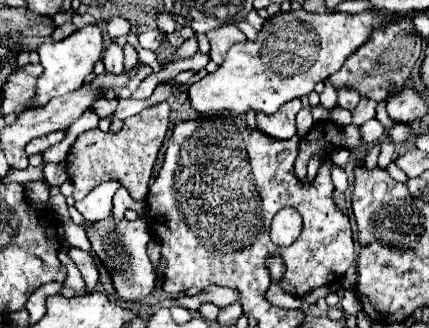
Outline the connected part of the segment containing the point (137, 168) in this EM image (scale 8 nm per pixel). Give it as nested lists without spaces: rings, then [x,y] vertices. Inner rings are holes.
[[[162,102],[128,118],[124,122],[124,128],[116,134],[112,132],[104,134],[98,128],[92,128],[80,134],[66,156],[66,168],[74,184],[74,194],[72,194],[74,200],[82,200],[90,190],[94,190],[98,184],[106,180],[118,180],[130,192],[132,198],[146,198],[148,180],[156,162],[158,150],[164,142],[168,122],[170,122],[170,106]]]

